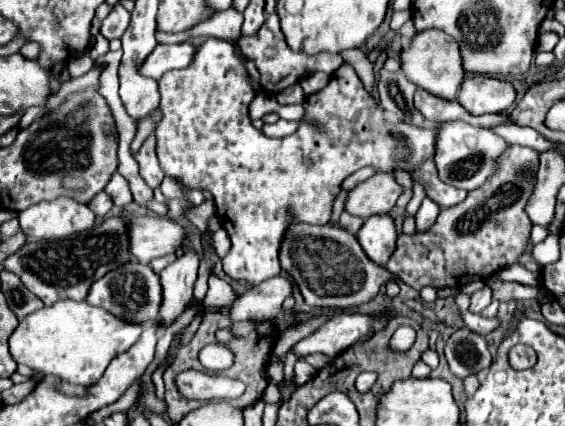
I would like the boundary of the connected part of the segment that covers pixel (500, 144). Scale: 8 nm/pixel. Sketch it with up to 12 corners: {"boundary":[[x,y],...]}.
{"boundary":[[441,123],[435,163],[445,183],[477,189],[509,141],[493,127]]}

